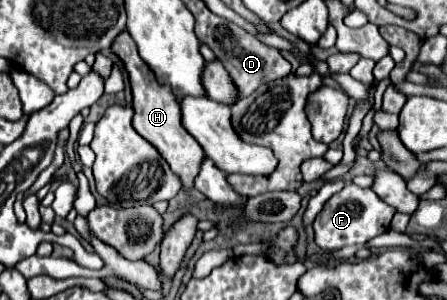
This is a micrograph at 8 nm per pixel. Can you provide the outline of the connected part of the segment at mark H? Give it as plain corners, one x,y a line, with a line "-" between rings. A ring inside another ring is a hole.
123,31
121,35
117,35
117,41
113,41
113,53
123,61
123,67
129,75
129,83
131,83
131,95
133,95
133,127
135,131
139,131
141,137
145,137
161,155
163,159
171,165
171,169
181,177
183,181
183,189
191,189
193,181
199,173
201,161
205,159
205,153
201,149
201,145
185,131
185,127
181,125
181,111
179,111
179,103
171,91
171,87
165,87
161,83
157,83
153,71
149,69
149,65
143,63
143,59
137,53
137,45
133,43
131,35
127,31

